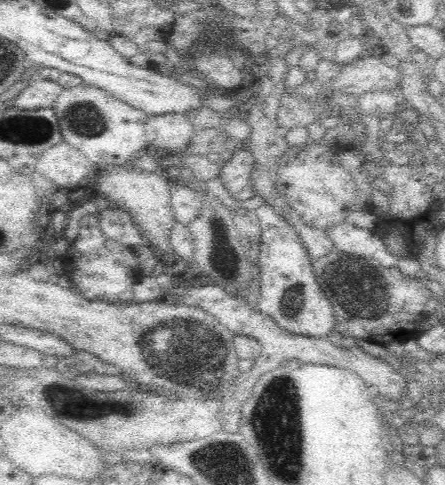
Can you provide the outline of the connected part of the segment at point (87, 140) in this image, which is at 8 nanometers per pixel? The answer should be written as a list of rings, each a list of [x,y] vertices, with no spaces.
[[[86,83],[64,89],[52,107],[60,121],[63,142],[80,150],[92,164],[113,167],[143,159],[142,148],[149,146],[145,132],[149,115],[142,110]]]

